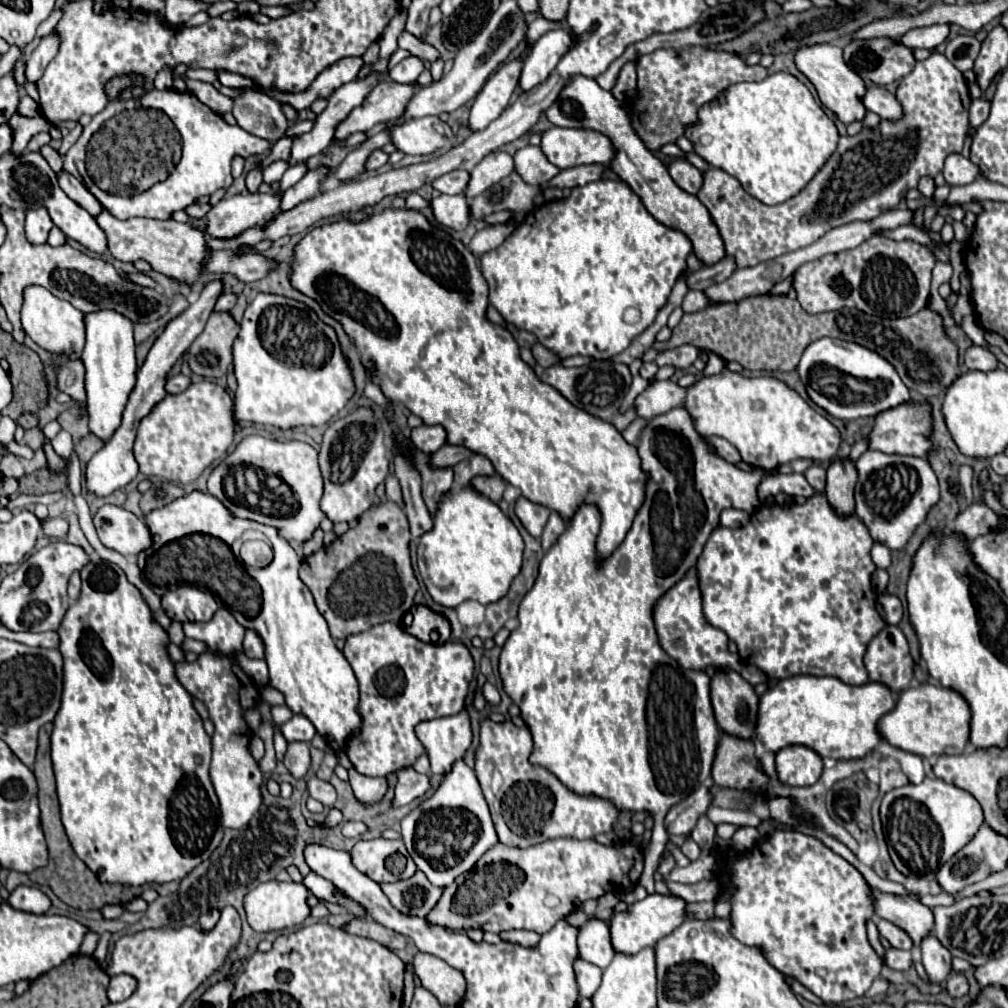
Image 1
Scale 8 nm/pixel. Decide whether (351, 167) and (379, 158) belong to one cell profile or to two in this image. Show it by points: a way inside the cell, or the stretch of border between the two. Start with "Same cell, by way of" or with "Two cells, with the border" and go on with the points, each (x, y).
Two cells, with the border (367, 174), (367, 171), (365, 170), (365, 162), (367, 161), (367, 158), (375, 150), (381, 149)

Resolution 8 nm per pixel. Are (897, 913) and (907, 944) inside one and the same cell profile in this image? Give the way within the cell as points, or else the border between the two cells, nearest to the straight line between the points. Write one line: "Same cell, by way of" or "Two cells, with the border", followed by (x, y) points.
Two cells, with the border (875, 918), (893, 922), (894, 925), (897, 925), (899, 926), (899, 928), (905, 930), (905, 932), (909, 934), (909, 936), (913, 939), (914, 947)

